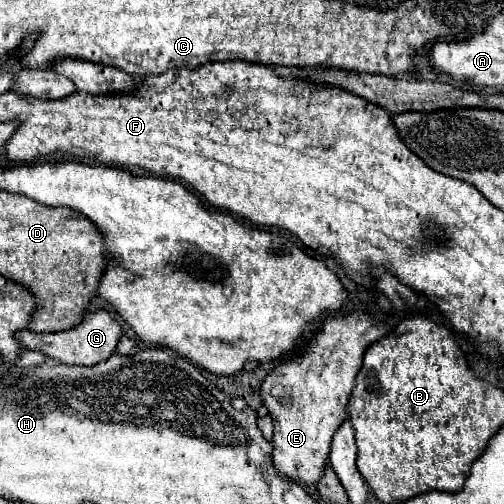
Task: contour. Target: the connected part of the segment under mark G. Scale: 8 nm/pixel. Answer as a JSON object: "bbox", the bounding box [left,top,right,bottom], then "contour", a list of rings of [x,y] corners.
{"bbox":[17,310,123,366],"contour":[[[107,310],[85,314],[83,322],[77,328],[71,328],[71,330],[65,330],[65,332],[31,332],[31,330],[21,330],[17,334],[17,338],[29,350],[41,350],[45,356],[55,358],[55,360],[59,360],[63,364],[83,364],[83,366],[93,366],[97,362],[107,360],[111,354],[115,354],[121,336],[123,336],[121,326],[117,324],[117,320]]]}

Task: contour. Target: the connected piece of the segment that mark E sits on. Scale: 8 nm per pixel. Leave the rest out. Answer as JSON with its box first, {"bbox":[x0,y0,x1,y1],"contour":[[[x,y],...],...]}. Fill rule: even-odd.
{"bbox":[261,313,391,488],"contour":[[[363,313],[327,318],[301,358],[281,362],[267,374],[261,384],[261,398],[273,418],[273,466],[281,476],[305,488],[317,486],[329,460],[331,438],[347,418],[345,406],[363,354],[371,342],[381,340],[389,330],[391,324],[375,322]]]}

